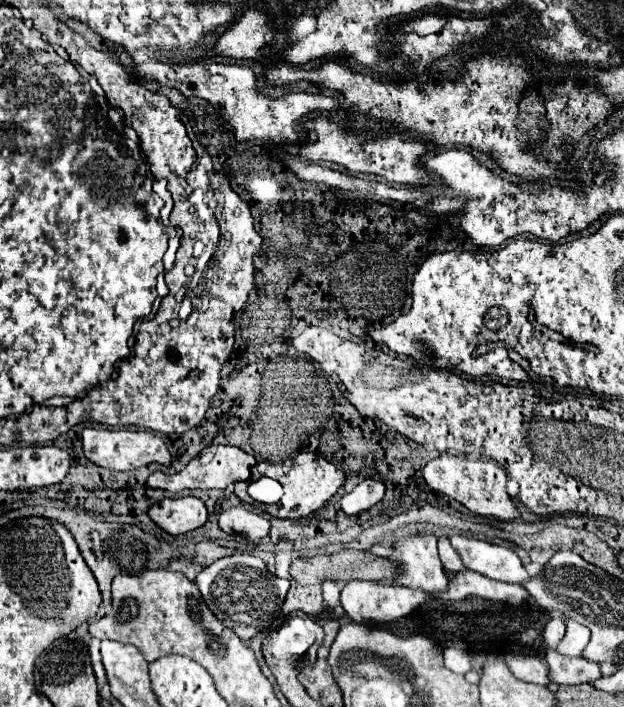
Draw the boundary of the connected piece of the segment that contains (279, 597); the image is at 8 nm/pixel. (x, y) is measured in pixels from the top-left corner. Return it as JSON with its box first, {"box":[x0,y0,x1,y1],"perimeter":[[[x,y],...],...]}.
{"box":[196,553,290,641],"perimeter":[[[236,553],[214,561],[196,577],[196,585],[210,611],[226,627],[234,629],[242,641],[250,641],[258,631],[268,627],[270,621],[280,615],[282,603],[290,589],[288,579],[276,577],[266,569],[262,559],[246,553]]]}

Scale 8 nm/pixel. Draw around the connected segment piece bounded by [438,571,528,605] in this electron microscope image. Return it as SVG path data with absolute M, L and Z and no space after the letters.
M474 571L458 573L448 583L448 591L438 597L460 601L460 599L466 599L468 595L478 595L482 599L492 599L492 601L506 601L510 605L520 605L522 601L528 599L528 591L524 587L502 583L502 581L492 581Z

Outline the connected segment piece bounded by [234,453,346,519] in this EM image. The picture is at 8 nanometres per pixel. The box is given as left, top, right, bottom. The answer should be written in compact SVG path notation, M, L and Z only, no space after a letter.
M300 453L298 457L294 459L286 459L282 463L266 463L266 461L260 461L252 467L252 477L260 477L260 475L266 475L266 477L272 477L276 479L282 487L284 487L284 495L282 499L276 503L276 505L262 505L262 503L254 503L254 499L248 497L246 493L246 487L248 487L248 481L240 481L234 485L234 495L244 501L244 503L250 503L262 511L266 511L268 515L272 517L280 517L280 519L300 519L300 517L306 517L310 513L314 513L316 509L324 507L326 501L338 493L338 489L344 485L344 473L334 467L332 463L328 463L324 457L320 455L314 455L314 453Z

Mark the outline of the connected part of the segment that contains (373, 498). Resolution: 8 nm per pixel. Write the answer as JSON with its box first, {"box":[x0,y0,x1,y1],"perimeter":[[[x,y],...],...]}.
{"box":[340,479,384,517],"perimeter":[[[364,479],[360,485],[354,487],[354,491],[346,493],[340,499],[340,507],[348,517],[352,517],[362,511],[368,511],[370,507],[380,503],[382,497],[384,497],[384,483],[376,479]]]}

